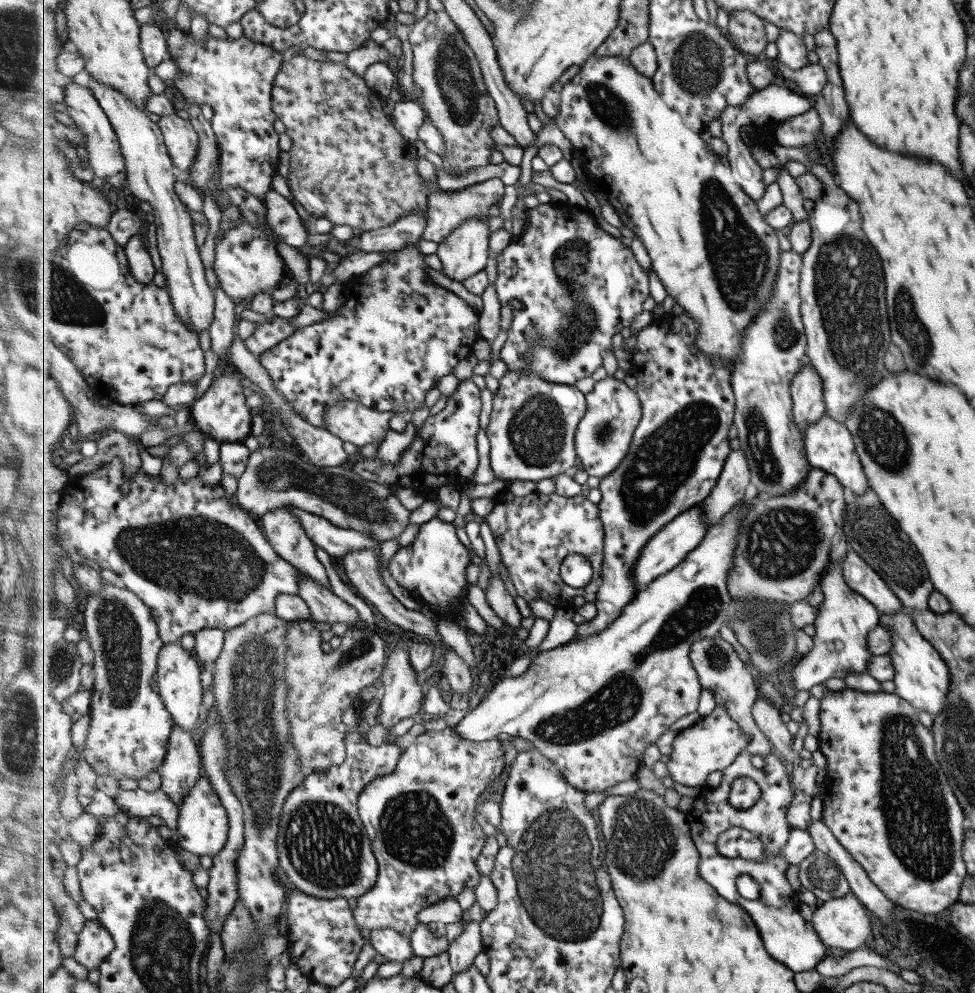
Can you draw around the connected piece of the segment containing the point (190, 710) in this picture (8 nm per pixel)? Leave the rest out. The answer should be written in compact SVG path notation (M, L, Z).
M180 642L165 644L161 649L156 677L158 692L169 712L172 712L174 722L187 732L192 731L199 722L203 706L203 684L199 666L199 660L193 650L189 652Z

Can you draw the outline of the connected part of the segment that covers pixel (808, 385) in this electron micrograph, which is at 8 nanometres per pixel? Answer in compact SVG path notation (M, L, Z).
M803 363L801 372L792 381L792 397L796 423L804 440L804 428L818 421L826 410L822 381L811 364Z

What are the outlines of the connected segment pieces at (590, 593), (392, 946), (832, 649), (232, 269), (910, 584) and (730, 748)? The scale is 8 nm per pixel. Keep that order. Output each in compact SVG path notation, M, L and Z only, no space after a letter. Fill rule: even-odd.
M533 492L523 497L514 497L507 493L504 501L490 505L490 509L483 515L483 522L486 522L492 528L492 533L502 554L503 566L507 568L509 578L519 596L525 601L545 600L556 609L574 610L574 594L582 596L588 602L594 603L597 600L598 591L602 584L601 573L605 562L606 535L599 504L594 504L582 495L569 498L556 492L549 494ZM572 554L582 554L593 563L593 579L585 588L573 589L561 578L561 566L563 566L564 560Z
M378 929L370 934L370 945L389 961L405 962L416 956L412 947L411 937L405 937L392 929Z
M829 563L818 584L822 594L822 601L816 608L817 612L812 622L815 633L812 636L813 646L800 658L792 668L793 684L798 690L809 690L821 684L827 678L840 678L846 674L866 672L869 659L873 656L866 647L866 636L880 616L876 606L873 606L864 596L856 593L845 584L841 576L840 563Z
M263 201L263 205L266 207L266 213L260 227L243 221L229 229L224 237L215 244L213 269L220 286L233 299L235 305L241 305L249 299L253 300L258 294L271 293L282 286L287 279L286 260L282 254L279 254L275 243L281 238L267 222L268 208L265 201Z
M870 487L860 495L853 495L853 500L844 504L846 509L843 516L841 530L844 532L847 541L847 549L855 551L859 558L862 558L885 582L886 587L900 600L903 608L913 610L930 610L927 604L928 596L934 589L927 578L926 568L922 558L917 555L915 548L906 534L899 528L896 520L882 507L878 496Z
M717 705L711 714L701 717L676 736L674 749L667 763L668 774L681 785L704 787L709 774L729 768L746 750L749 741L750 736L746 735L741 725L729 714L728 708Z

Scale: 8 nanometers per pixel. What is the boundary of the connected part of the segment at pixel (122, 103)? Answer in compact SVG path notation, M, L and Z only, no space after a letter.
M85 75L83 80L94 92L118 134L127 163L128 188L135 197L146 201L153 208L157 246L168 284L166 289L172 297L177 315L185 324L191 325L197 335L204 330L210 331L216 313L216 293L205 278L207 268L201 260L199 246L195 242L193 218L176 193L175 172L178 169L169 154L162 128L149 118L147 111L141 111L139 106L133 104L126 94L95 80L90 75Z

